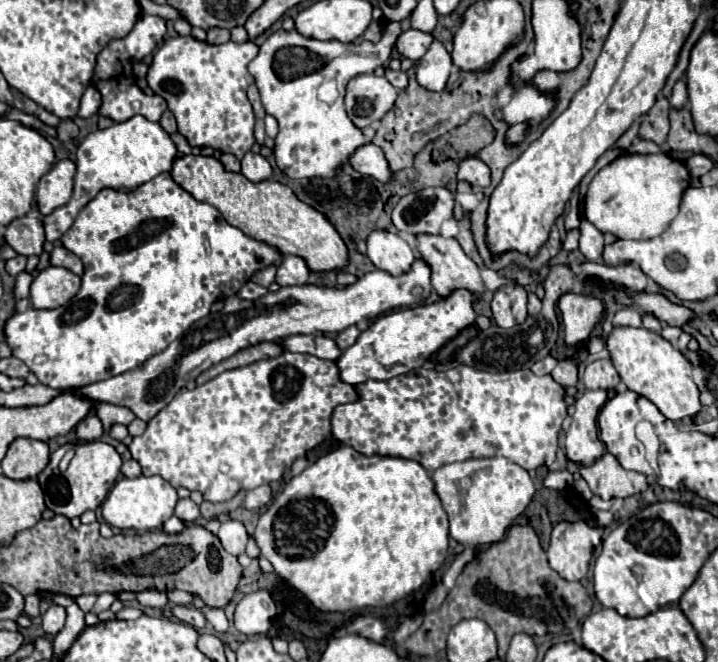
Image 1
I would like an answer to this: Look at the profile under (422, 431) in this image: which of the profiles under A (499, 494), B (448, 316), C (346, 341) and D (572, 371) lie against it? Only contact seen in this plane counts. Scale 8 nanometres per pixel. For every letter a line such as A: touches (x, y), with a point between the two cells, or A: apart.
A: touches (482, 457)
B: touches (390, 378)
C: apart
D: touches (557, 381)

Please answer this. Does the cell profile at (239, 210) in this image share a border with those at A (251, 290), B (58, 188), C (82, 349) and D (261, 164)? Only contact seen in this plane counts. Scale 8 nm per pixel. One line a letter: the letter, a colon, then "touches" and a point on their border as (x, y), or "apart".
A: apart
B: apart
C: touches (223, 217)
D: touches (253, 181)

